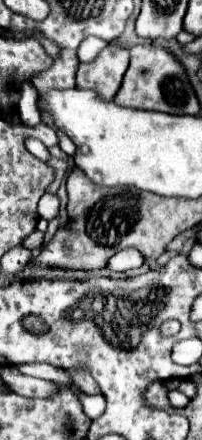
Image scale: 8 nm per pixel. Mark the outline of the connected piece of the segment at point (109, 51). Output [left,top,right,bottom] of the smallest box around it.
[77,44,129,102]

